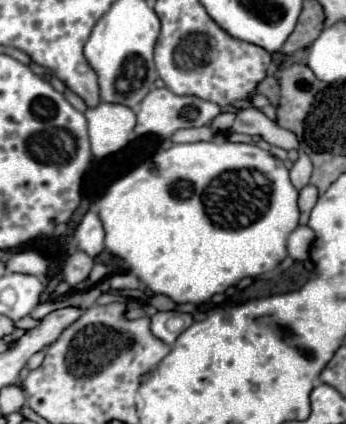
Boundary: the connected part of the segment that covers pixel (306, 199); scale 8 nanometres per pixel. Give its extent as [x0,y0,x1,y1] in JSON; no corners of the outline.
[298,186,318,224]

